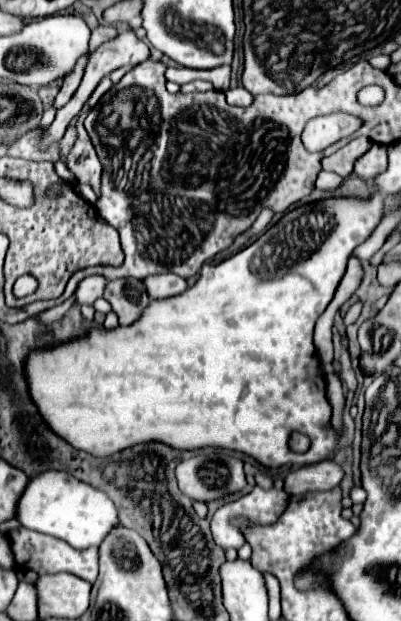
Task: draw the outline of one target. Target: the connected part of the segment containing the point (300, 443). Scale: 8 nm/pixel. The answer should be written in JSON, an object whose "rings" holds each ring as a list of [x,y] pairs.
{"rings":[[[294,432],[294,434],[292,434],[290,448],[292,448],[294,452],[306,452],[306,450],[308,450],[308,446],[310,446],[310,440],[308,440],[304,434],[298,434],[298,432]]]}

